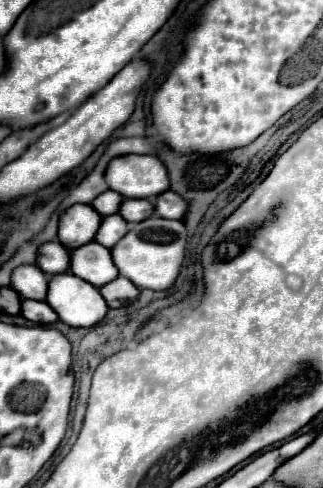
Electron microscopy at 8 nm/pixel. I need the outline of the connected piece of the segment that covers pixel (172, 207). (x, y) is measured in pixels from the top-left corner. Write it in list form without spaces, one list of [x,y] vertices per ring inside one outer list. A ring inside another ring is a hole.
[[[166,190],[164,194],[158,194],[154,198],[154,212],[160,218],[170,218],[170,220],[182,220],[188,210],[188,204],[182,196],[174,194],[172,190]]]

